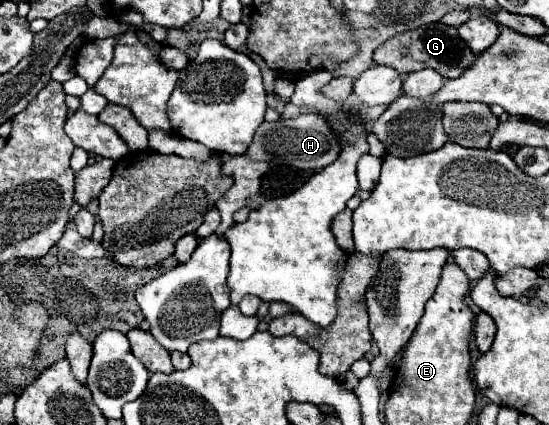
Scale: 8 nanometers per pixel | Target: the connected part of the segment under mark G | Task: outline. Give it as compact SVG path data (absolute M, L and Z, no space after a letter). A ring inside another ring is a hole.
M442 22L428 24L428 26L422 26L420 30L408 30L398 36L392 36L384 44L380 44L374 52L376 64L392 66L400 74L408 74L408 72L422 70L422 68L432 68L446 78L458 78L466 68L470 68L470 64L474 64L474 60L476 60L476 54L470 52L470 48L462 42L456 28L446 26Z

